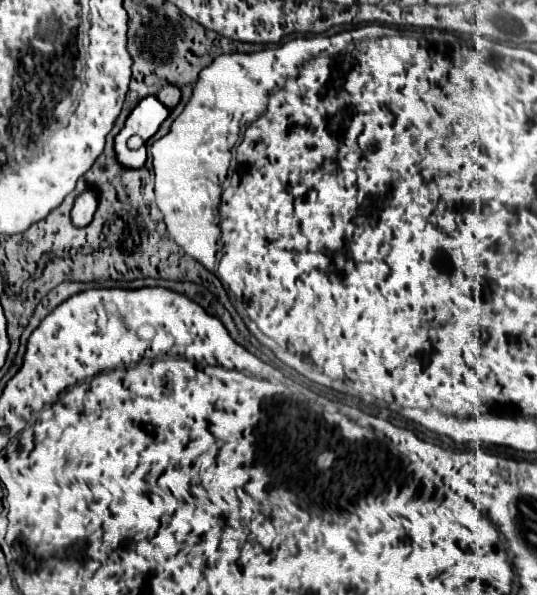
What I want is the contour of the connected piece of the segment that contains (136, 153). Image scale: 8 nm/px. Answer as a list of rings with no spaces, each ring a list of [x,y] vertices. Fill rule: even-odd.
[[[148,96],[136,104],[136,108],[128,114],[124,128],[118,132],[114,138],[114,150],[116,150],[116,160],[124,168],[140,170],[146,162],[144,148],[142,150],[128,150],[128,138],[140,136],[144,142],[156,134],[158,126],[166,120],[168,108],[156,100],[156,96]],[[128,152],[132,152],[132,160],[128,160]]]

